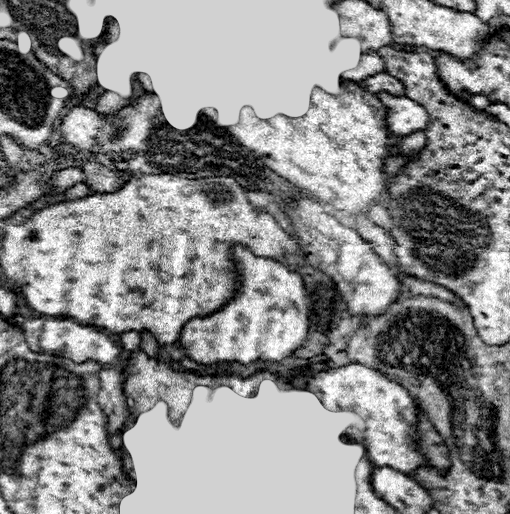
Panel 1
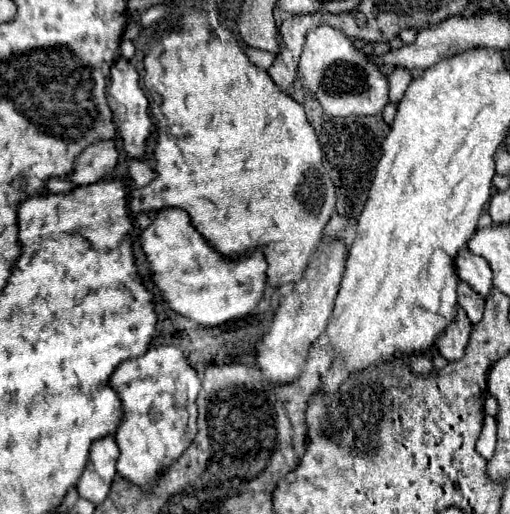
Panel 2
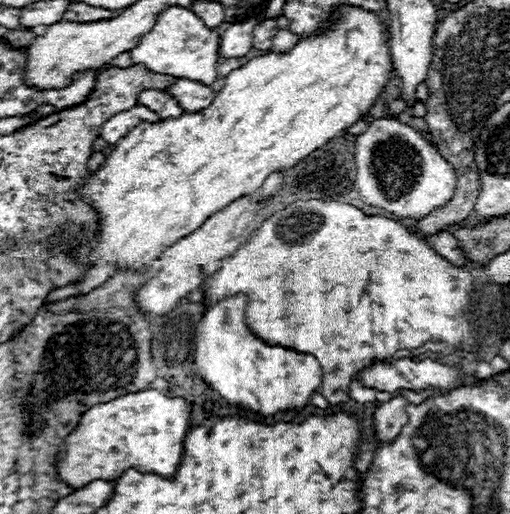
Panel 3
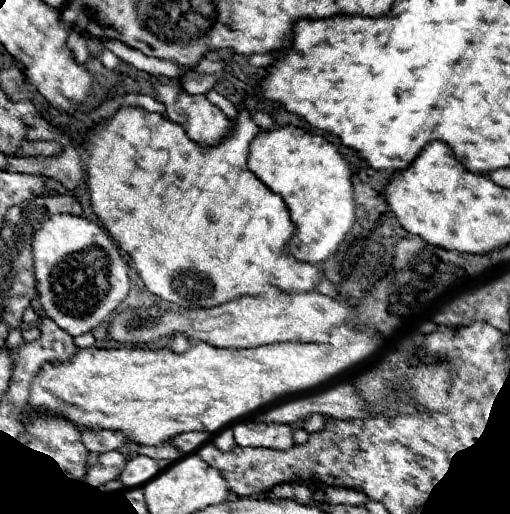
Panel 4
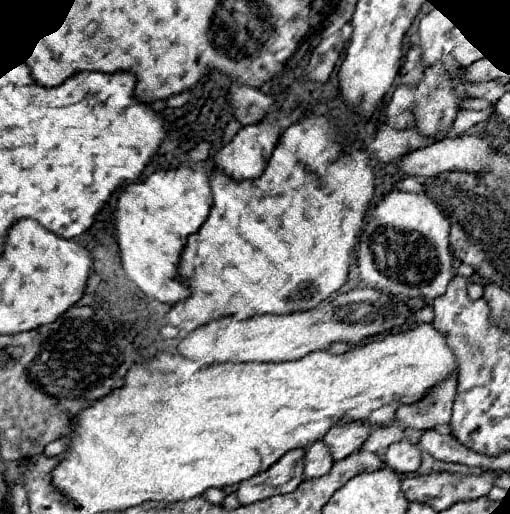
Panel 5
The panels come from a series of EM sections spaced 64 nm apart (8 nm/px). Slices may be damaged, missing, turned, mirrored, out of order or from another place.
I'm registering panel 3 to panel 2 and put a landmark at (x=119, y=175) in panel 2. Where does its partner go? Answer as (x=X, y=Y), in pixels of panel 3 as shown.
(x=364, y=408)

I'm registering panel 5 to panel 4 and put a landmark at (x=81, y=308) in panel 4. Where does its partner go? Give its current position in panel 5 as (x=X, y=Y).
(x=417, y=282)

